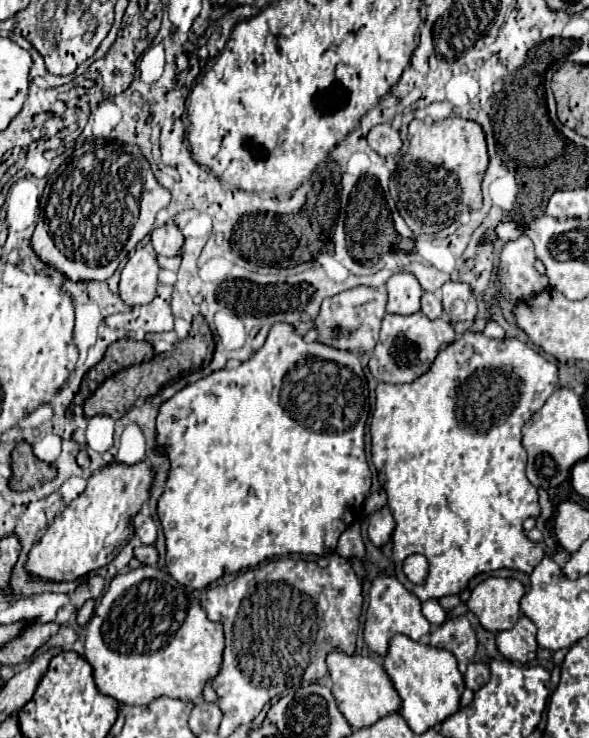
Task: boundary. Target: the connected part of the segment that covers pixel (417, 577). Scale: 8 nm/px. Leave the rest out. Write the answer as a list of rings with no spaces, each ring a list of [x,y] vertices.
[[[410,555],[403,564],[403,572],[409,581],[416,584],[424,583],[428,574],[428,561],[424,555]]]

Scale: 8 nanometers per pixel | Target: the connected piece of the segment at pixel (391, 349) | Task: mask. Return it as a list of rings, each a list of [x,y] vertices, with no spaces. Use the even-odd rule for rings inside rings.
[[[422,311],[412,315],[392,315],[382,319],[380,339],[370,355],[370,373],[384,383],[412,383],[422,377],[434,363],[436,355],[458,339],[454,327],[446,319],[428,319]]]

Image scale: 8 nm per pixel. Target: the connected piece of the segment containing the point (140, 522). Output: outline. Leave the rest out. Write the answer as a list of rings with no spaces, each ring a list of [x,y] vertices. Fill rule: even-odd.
[[[138,513],[134,519],[132,519],[132,525],[134,525],[134,533],[140,537],[142,545],[154,545],[156,543],[156,523],[150,515],[144,515],[144,513]]]

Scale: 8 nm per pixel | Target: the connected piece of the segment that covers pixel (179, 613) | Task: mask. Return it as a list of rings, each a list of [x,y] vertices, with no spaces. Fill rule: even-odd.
[[[142,565],[140,569],[120,573],[112,579],[108,591],[104,593],[100,605],[86,629],[86,651],[84,659],[92,665],[98,689],[114,697],[124,705],[148,705],[158,697],[172,697],[194,701],[202,697],[204,685],[220,669],[220,659],[224,651],[224,635],[220,623],[212,623],[204,609],[200,607],[198,593],[188,591],[184,585],[176,583],[170,573]]]

